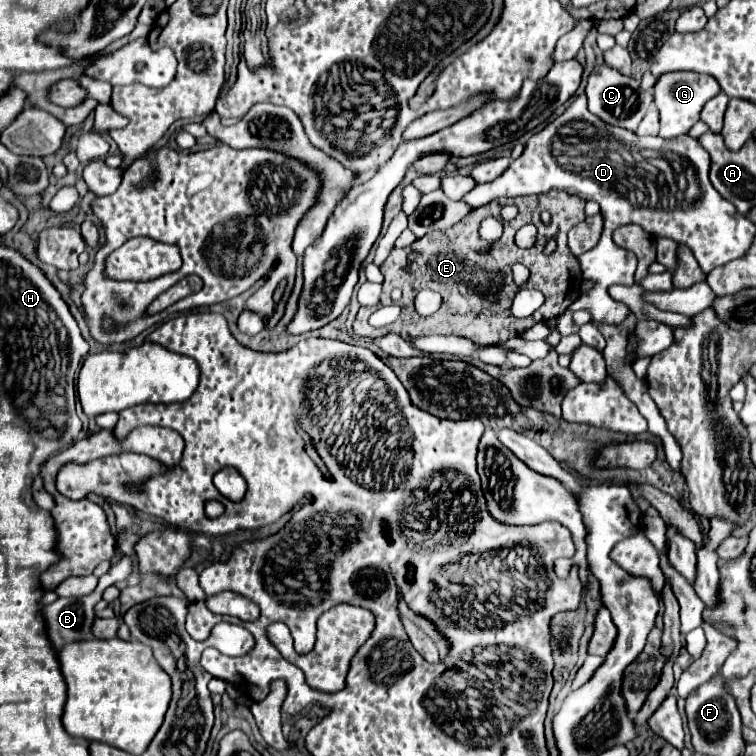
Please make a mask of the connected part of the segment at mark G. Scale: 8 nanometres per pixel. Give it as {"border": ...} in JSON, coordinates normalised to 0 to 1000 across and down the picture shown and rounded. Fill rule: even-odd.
{"border":[[[892,94],[878,97],[870,110],[865,112],[865,134],[873,147],[873,181],[886,184],[910,176],[910,171],[923,160],[923,149],[939,134],[952,123],[952,112],[942,99],[918,97],[918,94]]]}

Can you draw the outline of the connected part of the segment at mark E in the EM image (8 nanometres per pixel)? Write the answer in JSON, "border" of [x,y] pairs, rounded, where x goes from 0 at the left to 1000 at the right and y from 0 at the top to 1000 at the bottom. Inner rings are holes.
{"border":[[[651,266],[646,271],[624,276],[624,282],[614,287],[614,292],[603,295],[593,306],[566,308],[534,329],[521,327],[513,343],[508,345],[508,351],[503,353],[508,372],[501,401],[493,406],[480,405],[475,409],[467,427],[470,442],[480,446],[503,446],[505,440],[513,440],[513,438],[526,440],[529,446],[524,446],[521,451],[505,454],[503,448],[503,462],[508,462],[511,467],[521,464],[521,472],[556,470],[556,464],[537,451],[545,451],[561,443],[608,443],[638,456],[656,456],[659,451],[672,448],[672,430],[661,430],[661,419],[656,419],[656,409],[640,409],[640,398],[651,398],[651,403],[656,403],[656,388],[661,388],[661,366],[656,366],[656,356],[651,356],[651,351],[656,351],[656,345],[651,345],[653,327],[640,321],[632,313],[632,298],[640,287],[651,287]],[[545,335],[550,335],[550,343],[540,345]],[[537,353],[542,353],[545,361],[537,361]],[[521,380],[529,380],[534,385],[532,396],[526,398],[526,403],[532,406],[526,425],[521,425],[519,430],[511,430],[511,435],[505,433],[492,435],[487,427],[489,417],[504,403],[519,402],[517,388]],[[563,380],[577,382],[585,390],[587,401],[574,417],[556,419],[553,414],[548,414],[548,393],[556,382],[563,382]]]}

